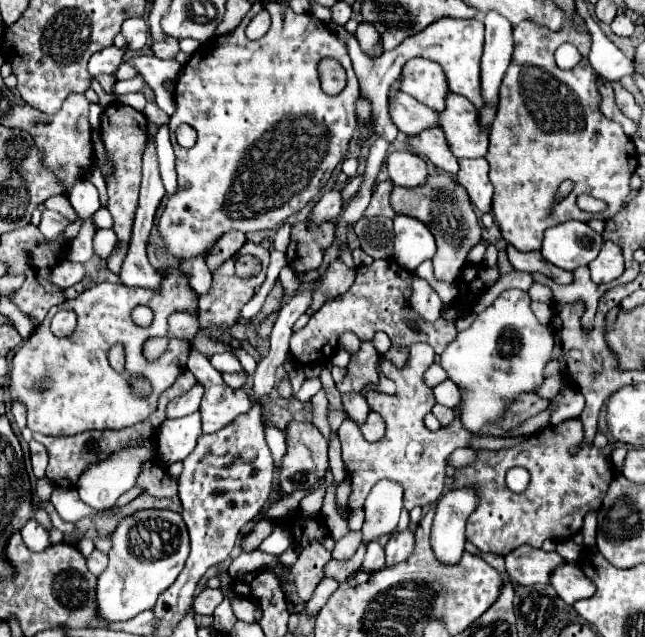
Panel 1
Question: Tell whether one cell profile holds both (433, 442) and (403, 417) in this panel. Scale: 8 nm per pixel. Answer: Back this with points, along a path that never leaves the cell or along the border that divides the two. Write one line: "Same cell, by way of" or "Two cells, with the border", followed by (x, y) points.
Same cell, by way of (419, 437)

